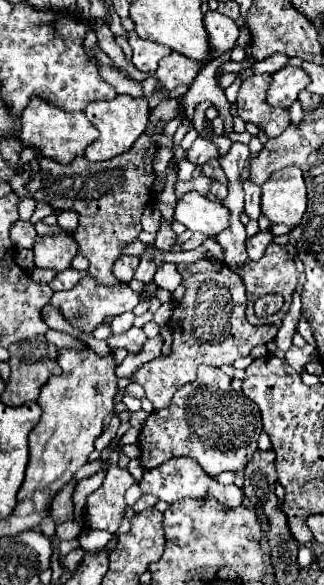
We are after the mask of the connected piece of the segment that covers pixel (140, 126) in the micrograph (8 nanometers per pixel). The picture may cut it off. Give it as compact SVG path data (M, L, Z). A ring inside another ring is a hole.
M118 95L110 101L90 103L84 113L92 121L92 125L100 131L100 137L84 153L88 161L106 161L116 155L122 155L134 145L134 141L146 131L148 125L148 101L144 97L134 99L130 95Z

